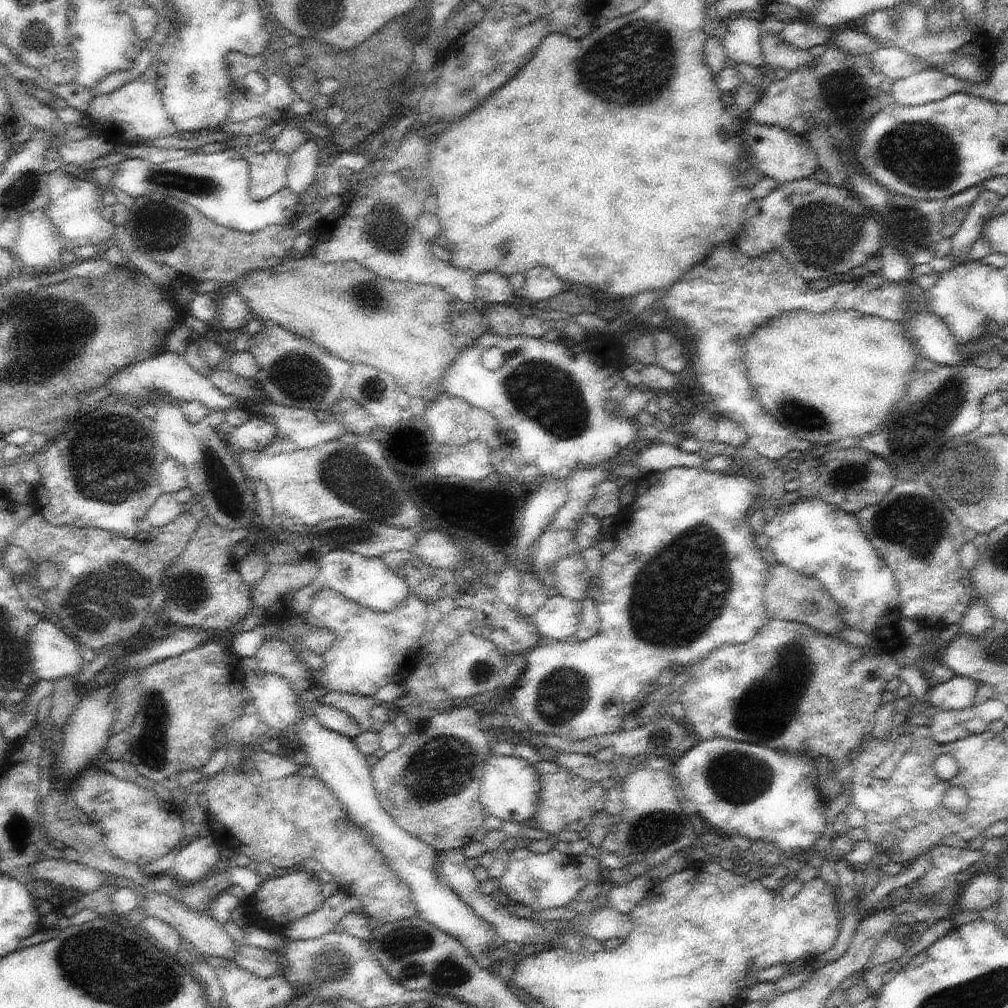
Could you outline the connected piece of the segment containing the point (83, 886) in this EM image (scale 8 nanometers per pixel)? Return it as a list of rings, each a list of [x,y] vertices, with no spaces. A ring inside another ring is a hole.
[[[54,854],[39,857],[30,866],[30,878],[39,878],[52,882],[52,885],[70,886],[86,894],[98,888],[110,885],[112,880],[106,878],[108,874],[98,872],[84,863],[68,861],[68,859]]]

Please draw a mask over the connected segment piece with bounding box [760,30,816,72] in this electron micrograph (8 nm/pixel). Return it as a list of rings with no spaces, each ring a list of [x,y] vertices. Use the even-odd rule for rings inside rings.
[[[763,30],[761,33],[760,44],[765,64],[770,64],[774,68],[788,68],[790,72],[814,66],[816,57],[810,50],[798,48],[792,42],[784,42],[779,33]]]

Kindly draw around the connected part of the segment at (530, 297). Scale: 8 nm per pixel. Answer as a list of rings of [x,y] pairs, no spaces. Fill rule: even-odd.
[[[536,266],[526,273],[526,282],[517,294],[533,304],[560,294],[564,288],[568,288],[566,281],[554,270],[548,266]]]

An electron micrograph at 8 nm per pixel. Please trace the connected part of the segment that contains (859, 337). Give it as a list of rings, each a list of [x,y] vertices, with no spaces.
[[[796,310],[780,314],[756,330],[744,344],[749,386],[768,414],[809,444],[826,446],[844,438],[861,440],[868,434],[880,432],[886,426],[890,410],[906,396],[910,376],[921,356],[905,325],[853,310],[820,314]]]

